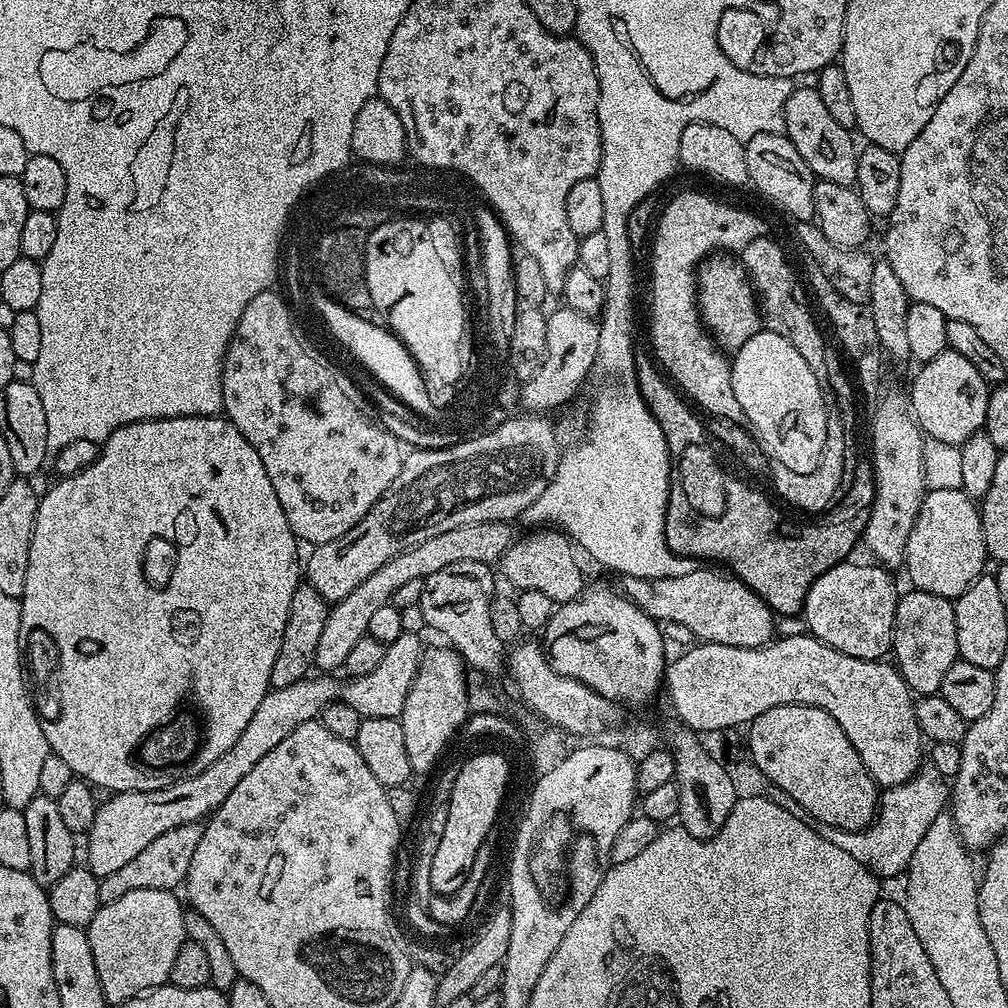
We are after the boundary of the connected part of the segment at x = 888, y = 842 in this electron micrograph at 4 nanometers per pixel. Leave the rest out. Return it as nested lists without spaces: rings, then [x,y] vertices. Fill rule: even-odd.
[[[921,766],[906,782],[896,788],[886,788],[879,793],[876,819],[866,829],[868,856],[863,857],[864,865],[877,878],[896,876],[907,869],[911,855],[926,830],[934,824],[934,818],[942,814],[950,804],[950,784],[938,770]]]

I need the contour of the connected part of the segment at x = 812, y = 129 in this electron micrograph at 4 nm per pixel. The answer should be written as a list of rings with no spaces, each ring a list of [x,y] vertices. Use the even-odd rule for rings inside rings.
[[[793,87],[790,98],[786,98],[784,107],[784,130],[783,135],[802,154],[802,162],[810,166],[812,175],[830,182],[839,184],[855,185],[856,171],[858,170],[858,144],[852,141],[853,133],[843,128],[837,120],[826,111],[826,105],[818,95],[815,87]]]

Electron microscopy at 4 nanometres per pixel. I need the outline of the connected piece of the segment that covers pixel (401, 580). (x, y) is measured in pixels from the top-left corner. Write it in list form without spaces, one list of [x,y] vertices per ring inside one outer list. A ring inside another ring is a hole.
[[[503,520],[457,526],[455,530],[446,530],[434,538],[426,538],[426,542],[390,558],[390,562],[386,562],[386,566],[379,570],[374,570],[374,574],[370,574],[370,578],[366,578],[362,586],[354,586],[354,590],[350,590],[346,598],[335,601],[329,607],[326,626],[322,626],[322,636],[318,638],[315,667],[317,664],[320,667],[317,669],[324,674],[332,674],[343,669],[354,642],[368,635],[370,617],[377,612],[378,606],[389,603],[394,590],[401,588],[405,582],[423,581],[430,574],[438,574],[438,570],[450,566],[453,562],[482,562],[489,566],[495,565],[514,541],[512,527],[511,523]]]

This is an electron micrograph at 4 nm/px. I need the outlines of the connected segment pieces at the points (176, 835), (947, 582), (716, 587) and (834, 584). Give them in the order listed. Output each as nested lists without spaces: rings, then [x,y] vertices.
[[[199,823],[178,826],[174,830],[166,830],[134,862],[126,862],[122,870],[114,870],[114,874],[103,877],[100,881],[100,903],[109,904],[122,894],[130,894],[130,890],[166,890],[179,889],[183,885],[186,874],[190,870],[190,858],[194,858],[194,850],[198,847],[198,838],[202,838],[203,827]]]
[[[963,488],[934,489],[925,495],[914,530],[906,542],[903,567],[908,568],[908,580],[917,592],[938,594],[955,601],[985,571],[984,535],[980,509]]]
[[[698,566],[694,574],[682,574],[678,578],[643,580],[626,576],[619,581],[618,588],[652,620],[679,622],[692,631],[697,641],[705,644],[743,648],[762,648],[771,644],[777,621],[768,604],[746,587],[744,581],[731,574],[723,576],[720,572],[711,572],[708,568],[711,567]]]
[[[845,562],[826,570],[826,574],[810,586],[802,620],[808,623],[807,631],[817,640],[842,654],[850,654],[850,658],[884,660],[892,650],[898,599],[896,584],[892,581],[893,573],[876,562],[852,563]]]

